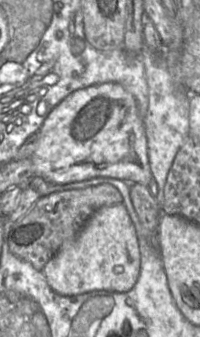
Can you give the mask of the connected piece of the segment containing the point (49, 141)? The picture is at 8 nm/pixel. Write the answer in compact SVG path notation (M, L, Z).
M113 82L76 90L57 104L39 130L39 140L30 159L33 175L55 184L110 177L148 186L153 179L144 120L139 115L137 103L122 85Z

